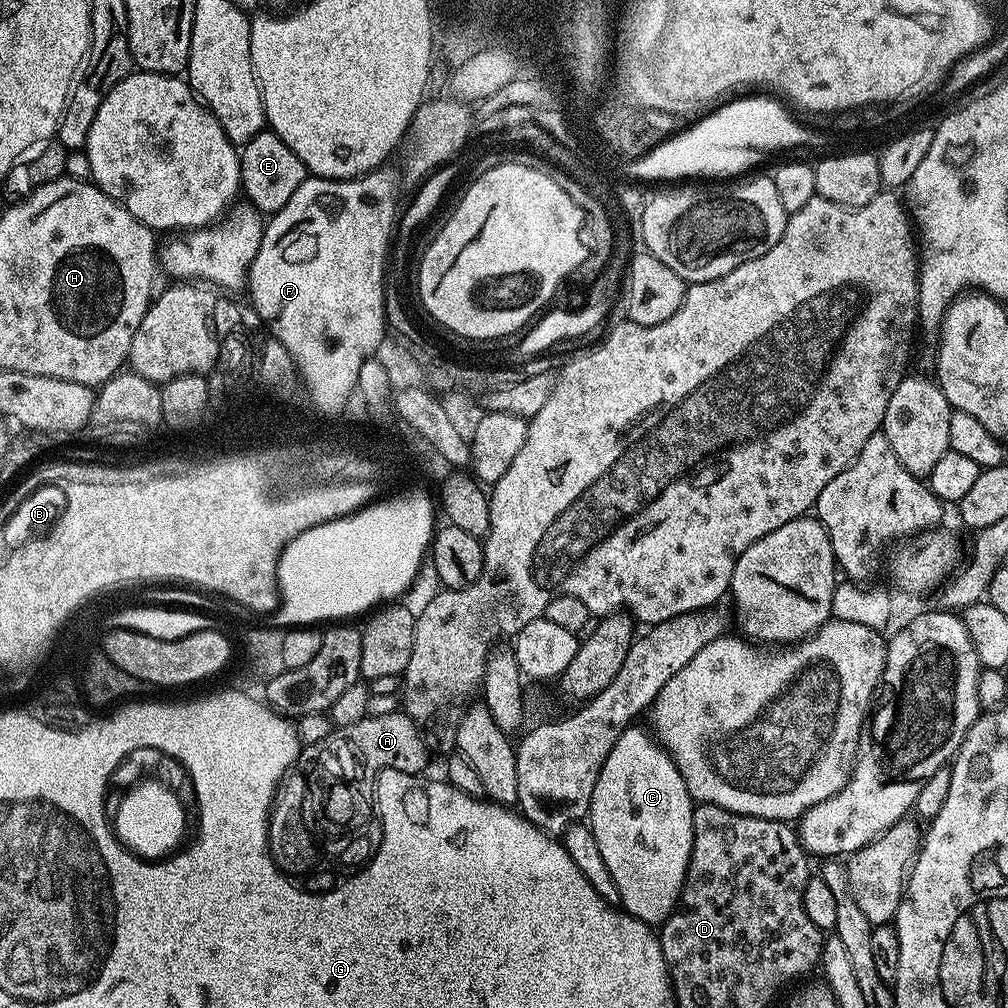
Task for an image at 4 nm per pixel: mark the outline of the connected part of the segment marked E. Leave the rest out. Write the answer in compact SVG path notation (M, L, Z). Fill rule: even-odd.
M271 130L258 133L254 138L250 138L248 144L239 149L240 157L240 187L247 203L252 204L261 214L271 214L282 210L286 202L290 202L290 197L294 195L294 190L302 186L304 180L309 179L310 173L307 166L278 138L278 134Z

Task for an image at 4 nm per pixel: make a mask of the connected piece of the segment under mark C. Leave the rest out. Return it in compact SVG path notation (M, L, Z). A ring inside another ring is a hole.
M628 727L618 742L614 742L598 774L598 782L594 782L586 823L594 834L594 842L598 842L598 851L606 862L606 870L610 870L610 878L614 878L614 886L618 886L619 903L623 911L642 924L660 926L676 911L684 879L688 877L694 801L668 753L654 743L649 735L647 737L635 728Z

